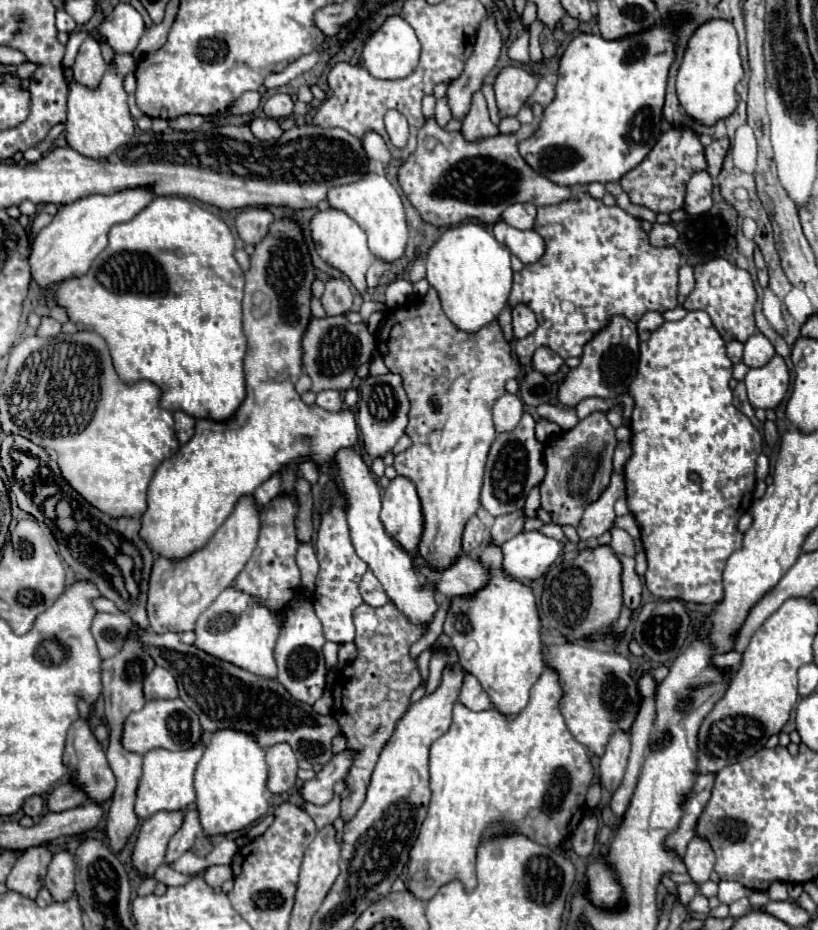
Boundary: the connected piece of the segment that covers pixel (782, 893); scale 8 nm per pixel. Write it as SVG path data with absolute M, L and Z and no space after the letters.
M774 881L768 889L768 895L776 901L788 901L788 891L786 891L786 883L782 881Z

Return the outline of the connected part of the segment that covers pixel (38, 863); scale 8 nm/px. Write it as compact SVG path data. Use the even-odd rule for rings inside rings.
M36 845L36 847L24 849L24 853L12 865L6 887L10 891L18 891L18 893L34 899L38 889L44 883L44 875L46 875L50 861L52 861L52 853L46 845Z

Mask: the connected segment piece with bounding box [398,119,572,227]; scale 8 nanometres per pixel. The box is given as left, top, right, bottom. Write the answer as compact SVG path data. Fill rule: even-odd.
M428 119L418 131L418 147L400 167L398 179L408 201L420 211L426 223L436 227L458 225L466 219L496 223L506 207L514 203L550 205L568 201L570 187L560 187L538 175L518 153L518 143L532 137L538 123L522 125L514 135L494 135L476 143L464 141L460 131L444 131L434 119Z

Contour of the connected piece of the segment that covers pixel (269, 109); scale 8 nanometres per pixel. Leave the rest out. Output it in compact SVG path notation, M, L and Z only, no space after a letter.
M274 93L264 103L264 113L272 119L284 119L292 113L292 97L288 93Z

